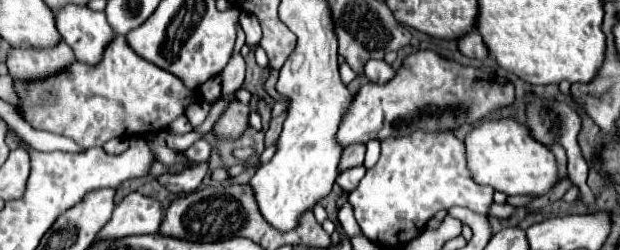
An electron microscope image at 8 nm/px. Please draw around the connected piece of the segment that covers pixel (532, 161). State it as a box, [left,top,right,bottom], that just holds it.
[467,124,563,196]

